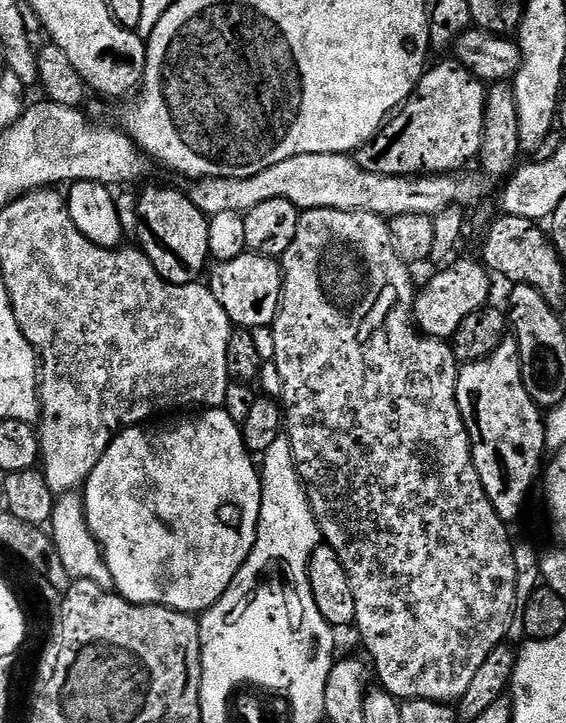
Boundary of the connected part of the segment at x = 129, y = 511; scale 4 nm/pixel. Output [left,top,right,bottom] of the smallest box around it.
[83,408,262,614]

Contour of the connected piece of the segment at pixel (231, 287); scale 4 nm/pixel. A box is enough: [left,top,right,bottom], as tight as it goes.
[210,250,284,330]

